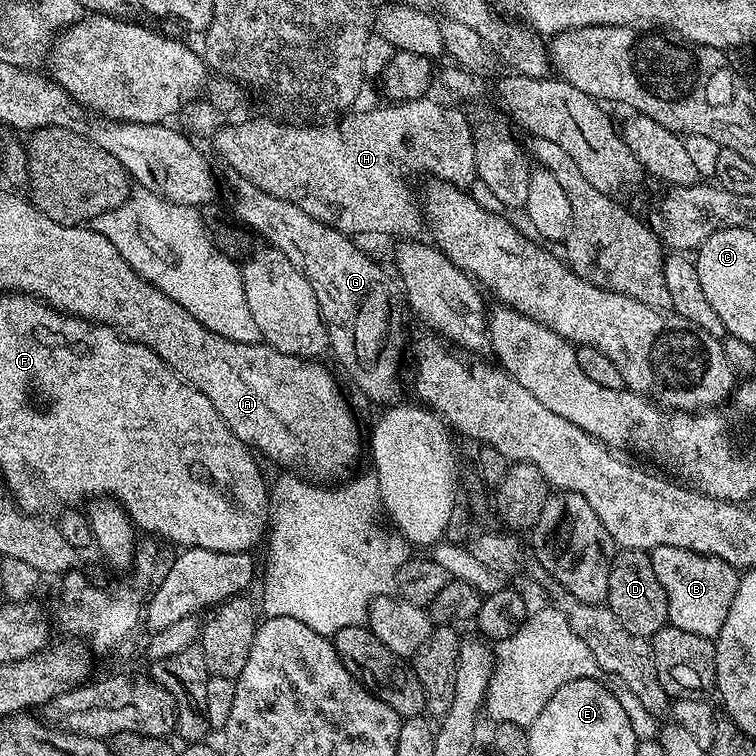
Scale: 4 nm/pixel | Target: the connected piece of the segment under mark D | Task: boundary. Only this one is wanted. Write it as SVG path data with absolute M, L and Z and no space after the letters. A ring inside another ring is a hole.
M638 548L617 551L610 570L606 607L614 614L614 618L618 618L618 622L622 622L622 626L626 626L626 630L630 630L630 634L650 638L666 627L666 590L662 590L662 582L658 582L658 574L654 574L654 562L647 551Z

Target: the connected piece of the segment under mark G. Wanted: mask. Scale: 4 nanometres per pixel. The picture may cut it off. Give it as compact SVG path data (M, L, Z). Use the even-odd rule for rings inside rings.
M237 179L236 193L232 196L232 204L230 203L231 211L234 213L237 220L244 225L245 228L251 230L257 237L264 239L265 245L277 248L282 254L286 254L286 258L290 258L290 262L294 262L294 266L298 271L306 277L314 286L314 298L318 298L318 306L320 313L324 319L324 325L328 331L328 347L331 355L336 355L336 360L342 367L348 371L348 376L354 383L360 387L360 392L364 396L369 396L376 404L381 406L392 406L401 398L400 396L400 380L396 375L400 372L400 363L404 360L404 343L408 340L408 332L404 329L404 312L406 316L406 301L401 288L401 285L394 279L393 273L383 268L380 264L375 264L362 249L359 248L357 241L351 236L344 236L338 230L334 230L330 226L326 226L322 222L318 222L318 218L310 218L310 214L298 210L298 206L294 206L294 202L282 202L282 198L274 198L274 194L266 194L262 190L258 190L258 186L254 186L249 180Z

